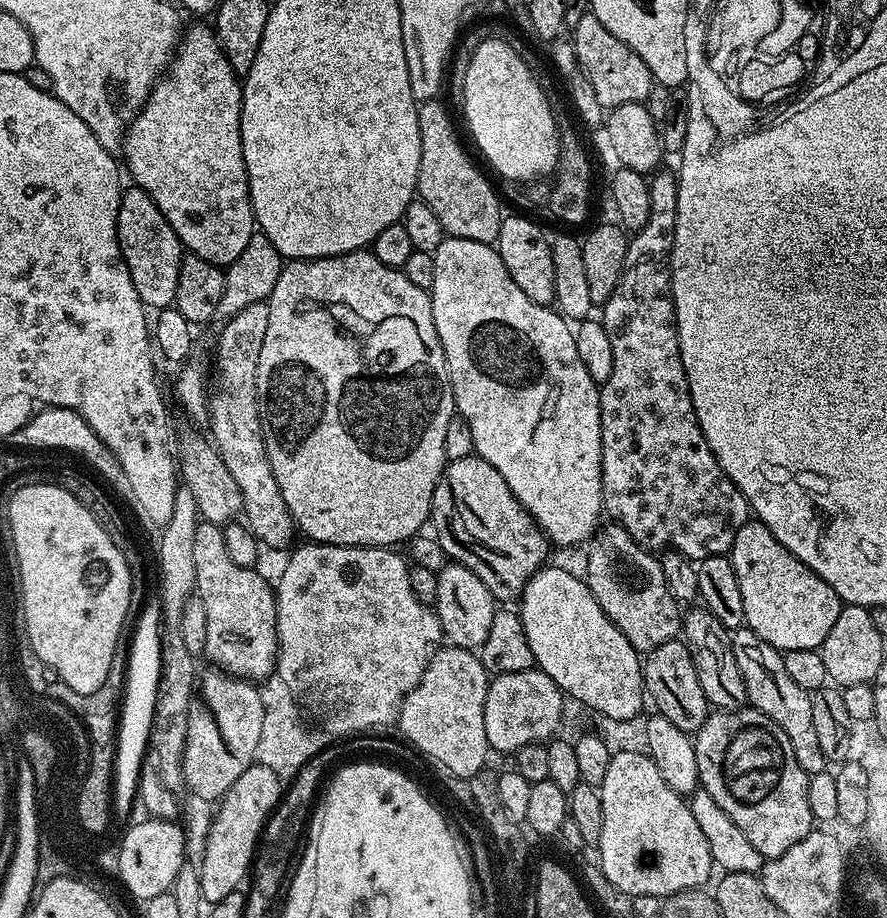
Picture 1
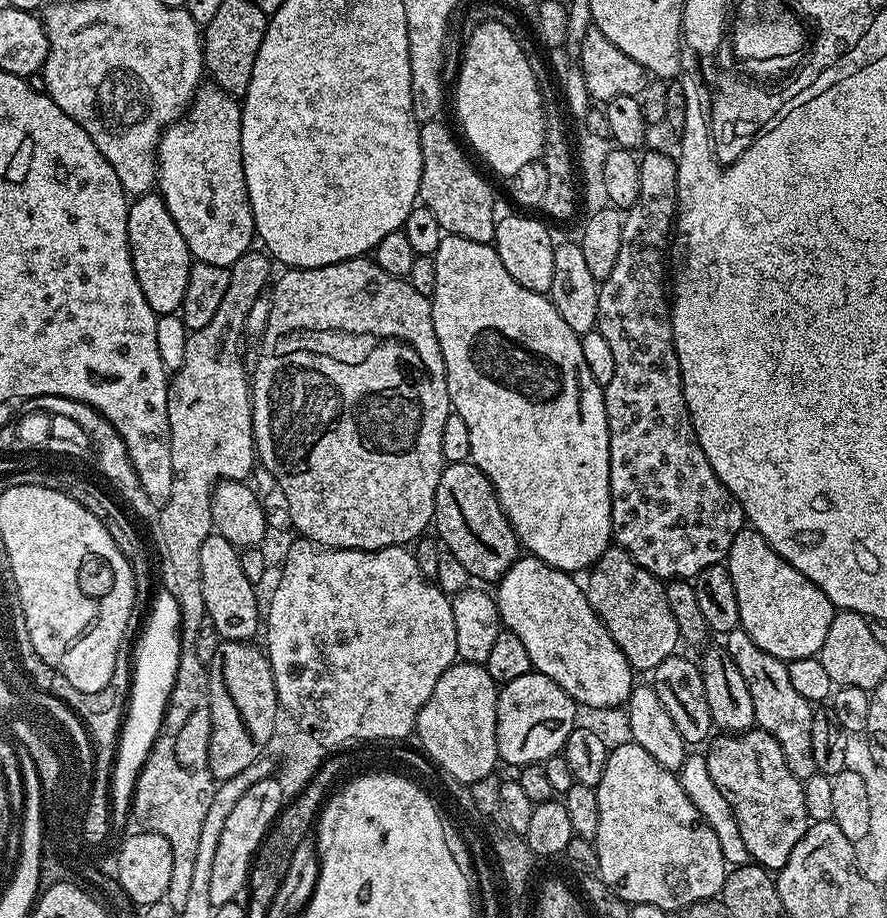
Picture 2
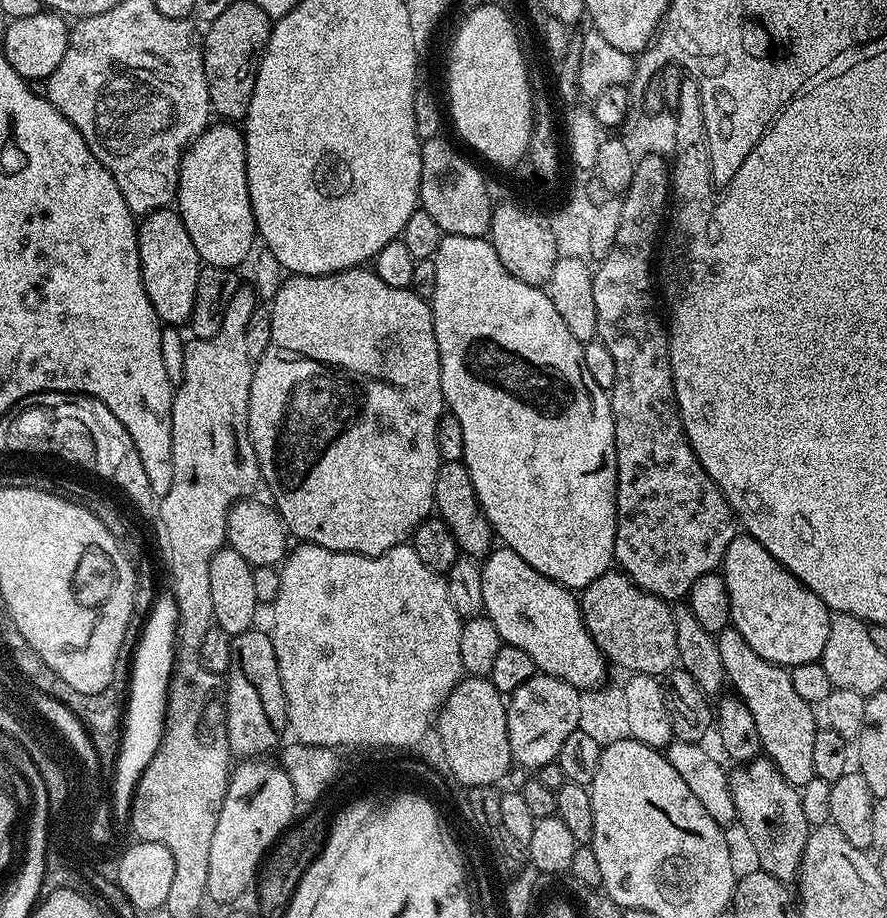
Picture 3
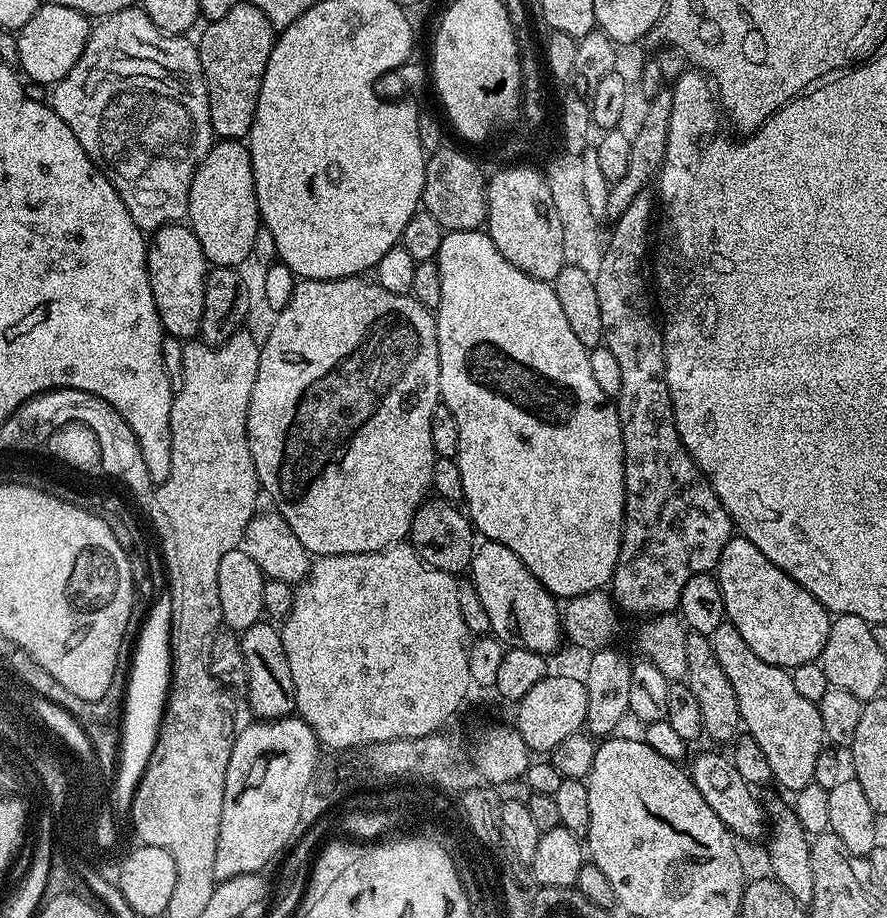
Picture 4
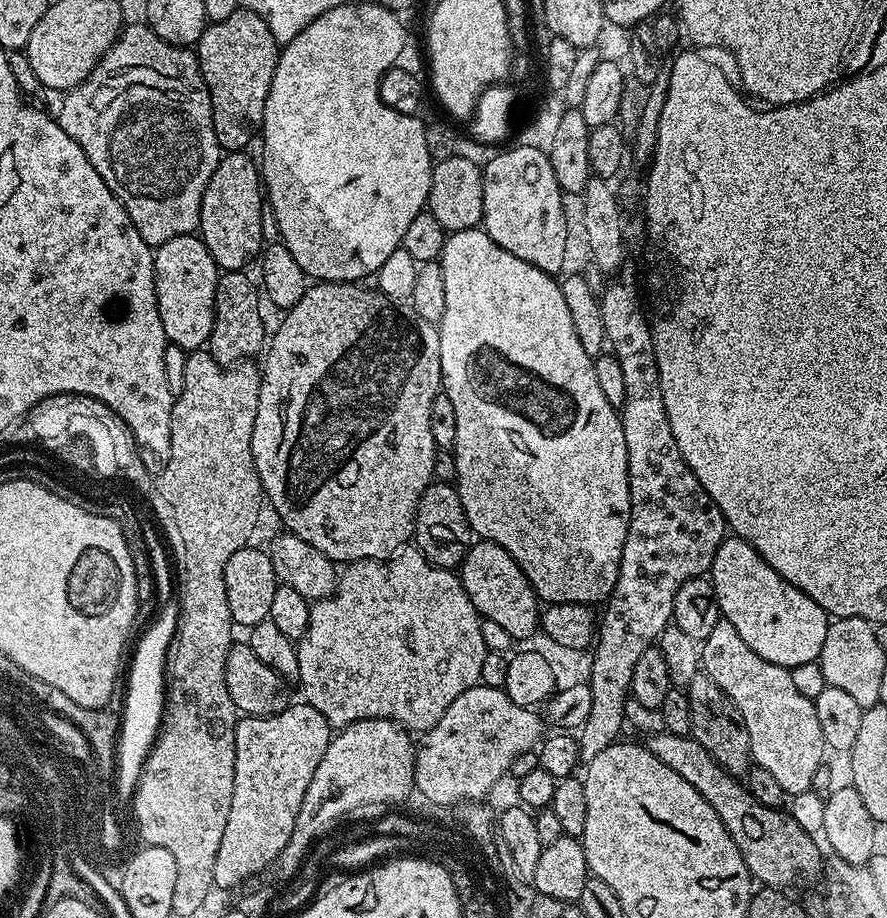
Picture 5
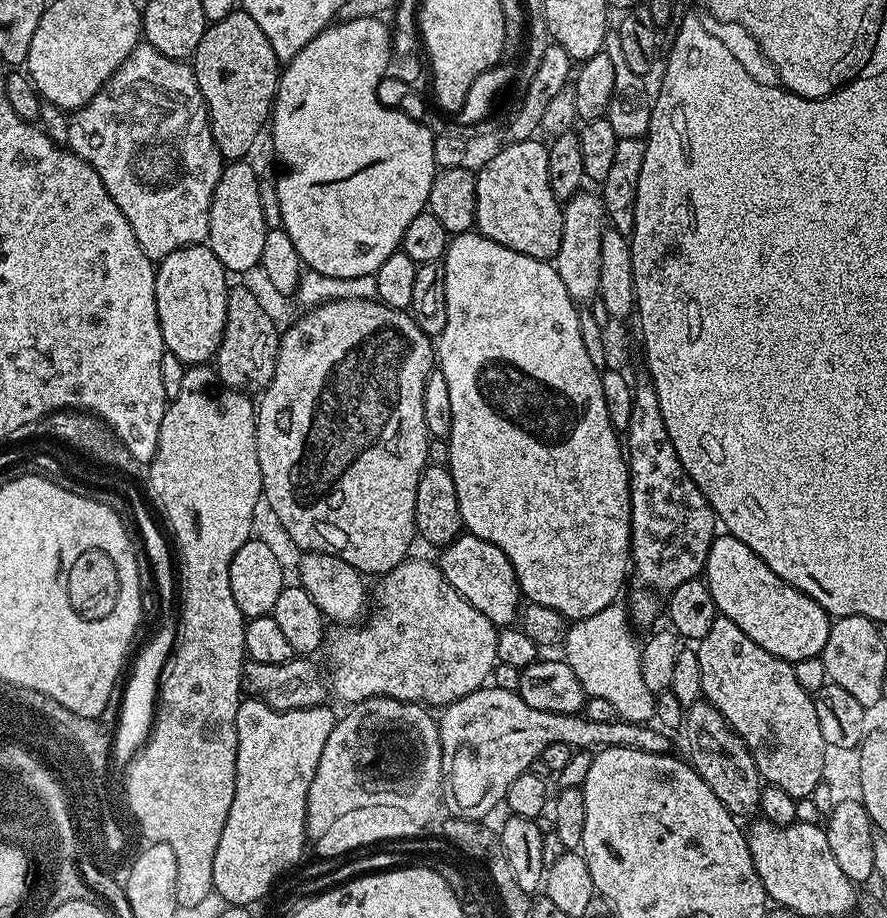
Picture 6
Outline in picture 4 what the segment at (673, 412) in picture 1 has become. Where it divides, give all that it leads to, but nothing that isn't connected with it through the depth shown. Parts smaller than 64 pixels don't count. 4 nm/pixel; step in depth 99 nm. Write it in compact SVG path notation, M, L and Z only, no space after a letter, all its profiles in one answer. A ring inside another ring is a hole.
M642 191L635 196L635 198L630 202L630 206L626 206L626 210L622 210L622 214L617 220L611 225L612 227L612 237L607 238L606 243L603 245L603 256L601 258L601 265L598 267L598 272L594 276L596 281L596 289L598 290L598 307L602 309L602 334L604 335L602 344L603 347L608 348L610 350L610 354L614 354L614 359L618 362L618 367L620 373L622 374L622 390L620 391L620 395L615 397L614 407L616 412L620 416L620 429L622 430L622 442L624 443L624 537L622 538L622 542L620 543L620 553L618 554L618 562L616 563L616 569L614 570L614 574L612 575L612 579L610 581L610 595L613 600L616 602L617 609L623 610L625 613L628 612L648 612L644 614L672 614L679 609L680 599L682 598L682 590L686 587L686 582L690 582L690 578L694 578L698 574L702 574L703 572L711 573L713 569L715 569L716 565L720 562L720 555L722 554L722 550L726 546L726 542L732 539L734 535L734 525L732 523L732 519L728 516L728 511L724 509L722 506L722 502L718 498L718 494L714 494L714 490L710 486L710 482L706 477L702 474L702 470L696 463L694 462L694 458L692 455L688 453L686 450L686 446L682 442L682 438L678 434L678 430L676 429L676 423L674 422L674 414L672 413L672 403L670 402L670 390L666 386L666 362L664 361L664 337L662 335L661 325L658 323L657 317L656 320L652 317L652 308L648 305L648 296L644 293L644 276L640 273L640 267L644 264L644 251L648 248L648 223L652 220L652 204L654 208L654 200L648 197L649 193L647 191Z

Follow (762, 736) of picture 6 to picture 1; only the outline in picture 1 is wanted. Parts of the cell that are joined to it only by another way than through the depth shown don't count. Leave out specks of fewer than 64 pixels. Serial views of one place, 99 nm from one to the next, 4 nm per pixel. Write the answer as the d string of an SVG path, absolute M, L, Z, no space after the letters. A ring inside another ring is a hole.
M747 626L732 632L732 649L734 662L738 662L738 670L742 670L742 682L746 682L748 704L782 726L786 738L790 738L790 746L794 746L794 758L798 758L798 766L802 766L804 772L813 776L825 771L826 761L814 730L812 696L788 677L780 649L758 638Z

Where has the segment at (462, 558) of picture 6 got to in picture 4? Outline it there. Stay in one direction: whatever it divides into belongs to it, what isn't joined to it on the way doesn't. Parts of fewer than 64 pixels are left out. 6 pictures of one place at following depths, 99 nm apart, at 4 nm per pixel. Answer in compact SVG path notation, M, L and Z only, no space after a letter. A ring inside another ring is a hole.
M493 540L481 545L472 554L470 584L490 616L491 635L514 648L525 648L541 654L556 652L562 644L561 609L557 597L547 592L542 582L530 574L514 550Z

